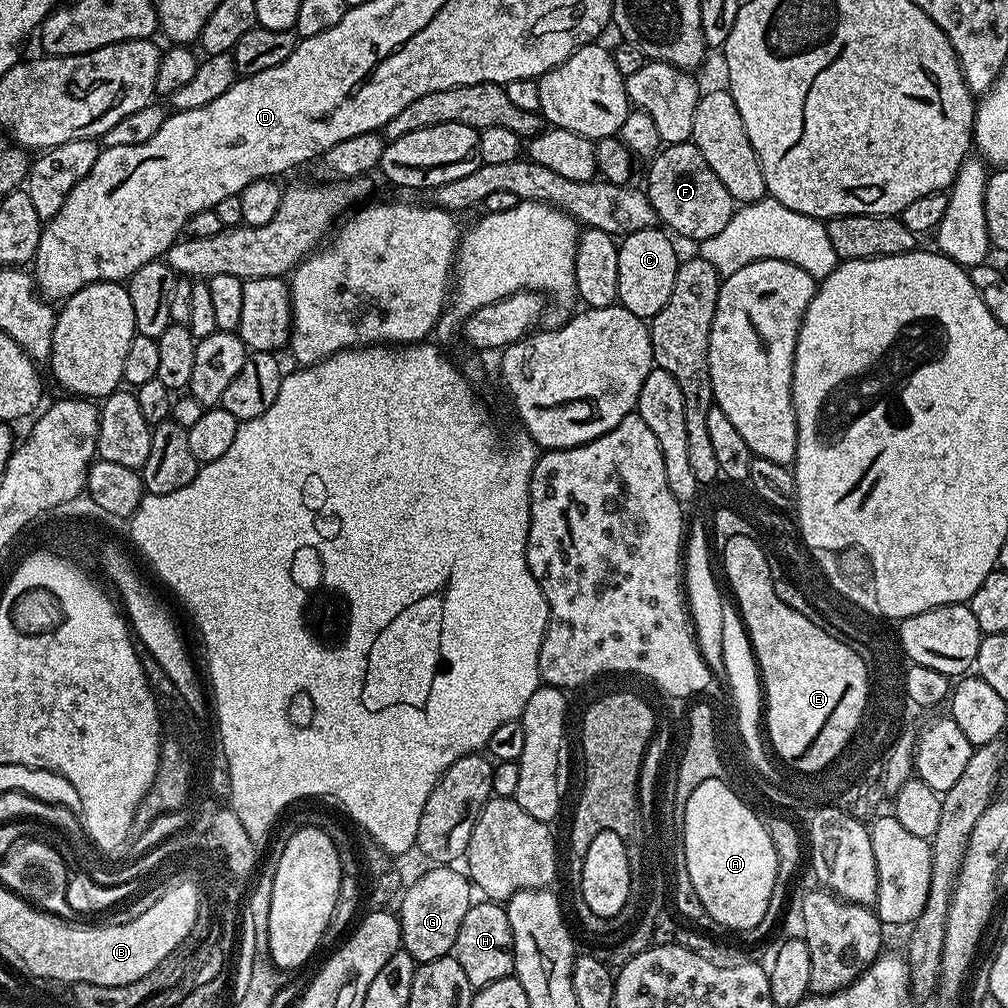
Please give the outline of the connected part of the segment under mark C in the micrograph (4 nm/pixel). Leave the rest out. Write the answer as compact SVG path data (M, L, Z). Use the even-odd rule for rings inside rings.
M653 226L627 233L618 244L618 303L630 314L645 322L670 302L670 290L674 290L676 275L682 263L676 257L673 237L663 227Z

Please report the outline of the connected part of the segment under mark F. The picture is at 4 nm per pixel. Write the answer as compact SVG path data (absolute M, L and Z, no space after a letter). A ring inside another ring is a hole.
M689 142L661 147L649 164L652 165L648 168L646 185L648 200L656 212L657 221L665 229L671 230L677 237L685 236L688 240L699 242L714 238L714 234L719 234L726 222L732 220L734 201L730 190L726 190L718 174L706 166L706 158L702 158L695 144Z

